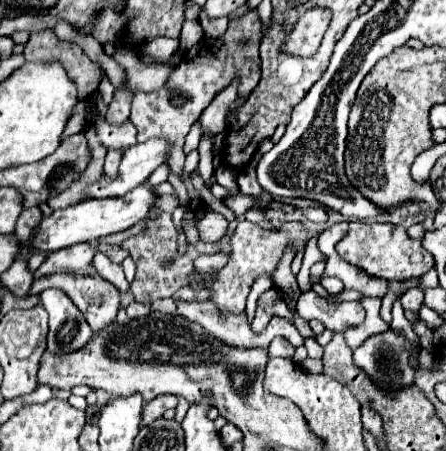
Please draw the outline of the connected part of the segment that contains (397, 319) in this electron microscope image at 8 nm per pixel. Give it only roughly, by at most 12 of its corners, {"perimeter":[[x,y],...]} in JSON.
{"perimeter":[[399,302],[393,304],[390,328],[403,332],[409,340],[417,342],[409,320],[405,318]]}

